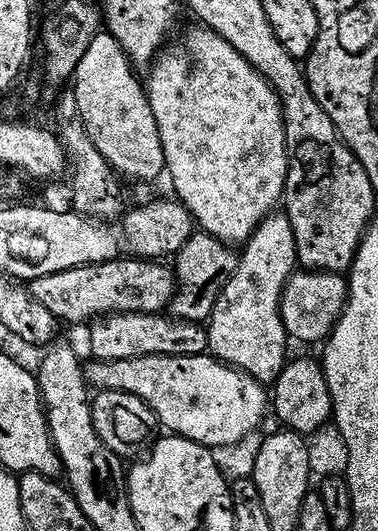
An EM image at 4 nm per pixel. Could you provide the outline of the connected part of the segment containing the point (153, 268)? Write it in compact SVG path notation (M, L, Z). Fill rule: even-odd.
M119 258L100 263L97 266L70 269L66 273L52 274L33 281L32 296L39 300L59 321L70 324L82 324L93 316L105 317L107 314L138 314L143 310L158 310L162 304L162 296L166 296L174 288L174 276L165 268L165 263L155 262L150 258Z

